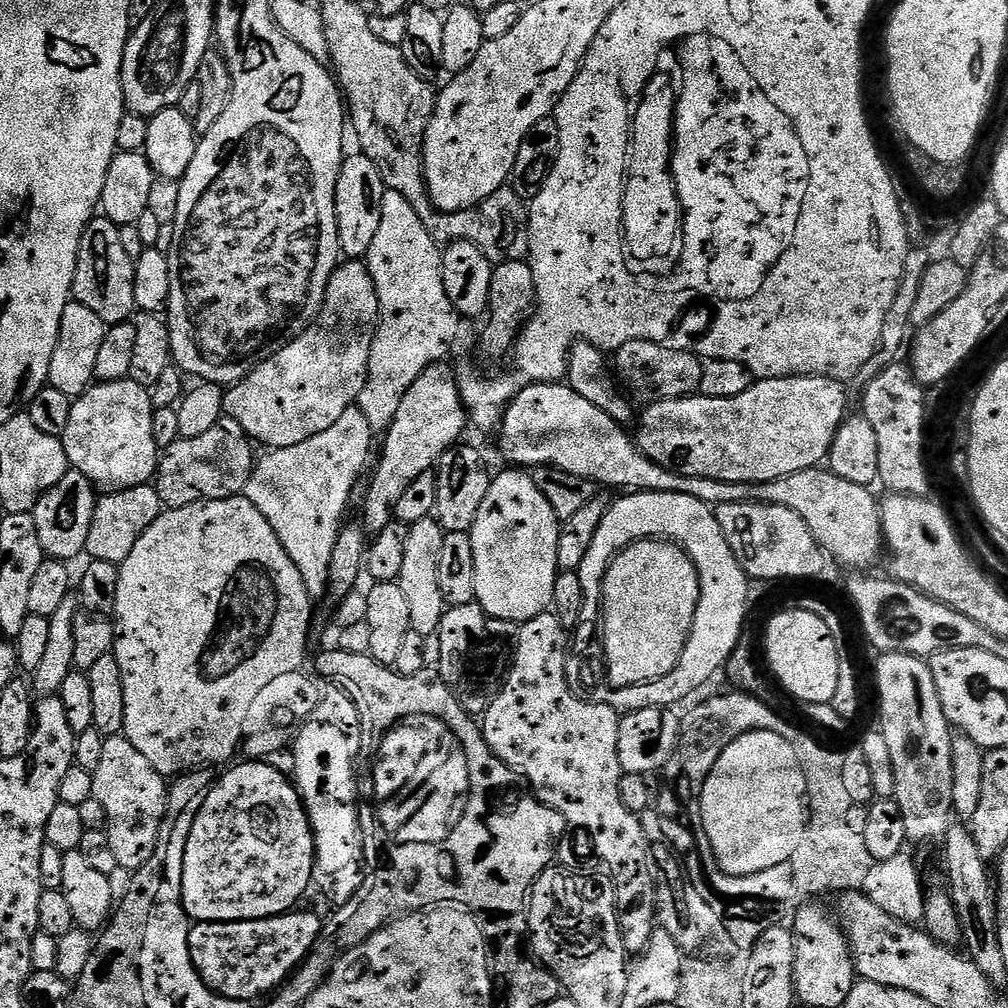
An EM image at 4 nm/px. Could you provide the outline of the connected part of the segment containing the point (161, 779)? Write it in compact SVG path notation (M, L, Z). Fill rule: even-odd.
M109 736L102 746L102 759L98 762L98 770L92 773L94 778L94 799L102 802L102 810L106 810L106 831L110 850L114 850L114 858L118 858L118 869L134 874L154 854L158 846L158 834L166 814L169 785L166 777L134 746L128 737Z

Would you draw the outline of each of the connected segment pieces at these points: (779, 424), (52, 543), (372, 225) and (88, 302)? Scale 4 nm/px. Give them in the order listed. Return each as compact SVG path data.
M787 376L773 380L757 379L734 398L710 398L699 394L677 400L660 398L644 413L639 413L634 439L646 458L678 474L728 483L768 483L825 463L836 431L849 411L848 396L840 384L843 383L839 379L830 376Z
M70 470L36 504L35 517L38 526L38 542L42 542L45 557L72 562L79 552L86 549L86 538L90 534L90 522L94 518L97 489L83 474Z
M362 154L345 155L338 174L336 187L336 221L341 253L348 258L367 257L374 234L378 234L378 222L382 222L382 198L386 191L378 166Z
M100 214L84 228L78 246L71 299L94 310L106 326L123 324L133 319L137 311L134 298L135 266L130 254L122 247L118 225Z

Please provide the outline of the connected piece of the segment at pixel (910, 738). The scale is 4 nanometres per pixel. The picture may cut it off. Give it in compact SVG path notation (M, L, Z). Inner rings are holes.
M886 652L875 657L876 660L876 692L880 695L880 724L878 730L886 738L886 747L890 749L890 766L894 774L894 799L901 811L902 819L905 822L905 834L913 844L920 844L923 840L943 841L948 834L950 821L953 819L952 799L954 798L954 766L952 765L952 737L953 729L950 721L942 710L942 702L938 698L938 686L934 686L934 674L927 659L911 656L905 652Z

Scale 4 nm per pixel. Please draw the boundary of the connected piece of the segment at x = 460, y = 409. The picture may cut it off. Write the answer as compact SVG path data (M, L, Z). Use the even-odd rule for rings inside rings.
M444 362L431 364L406 390L402 402L398 406L398 414L394 414L394 422L389 426L387 432L383 433L384 449L380 452L380 461L376 464L376 473L368 484L368 493L364 496L364 520L362 524L369 533L381 532L385 526L394 518L398 498L402 498L406 486L414 482L424 472L429 471L439 461L440 455L448 448L454 447L461 439L464 432L464 424L469 423L468 414L464 403L460 401L460 390L458 387L458 376L454 371L444 365Z

